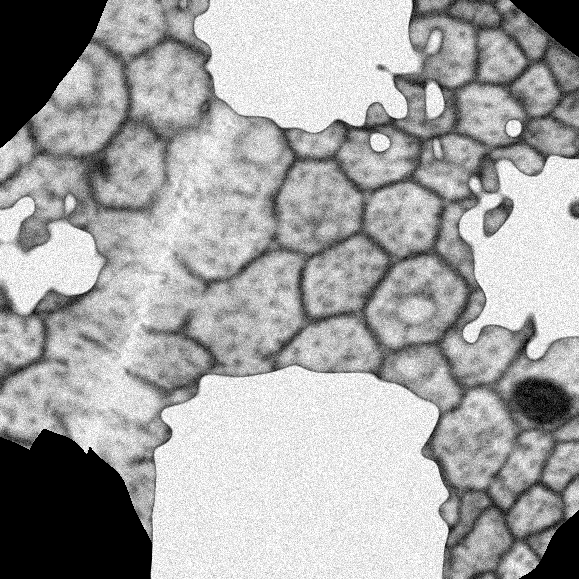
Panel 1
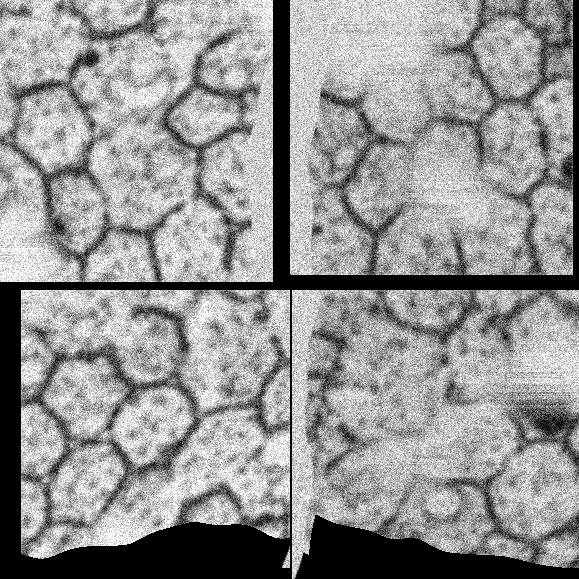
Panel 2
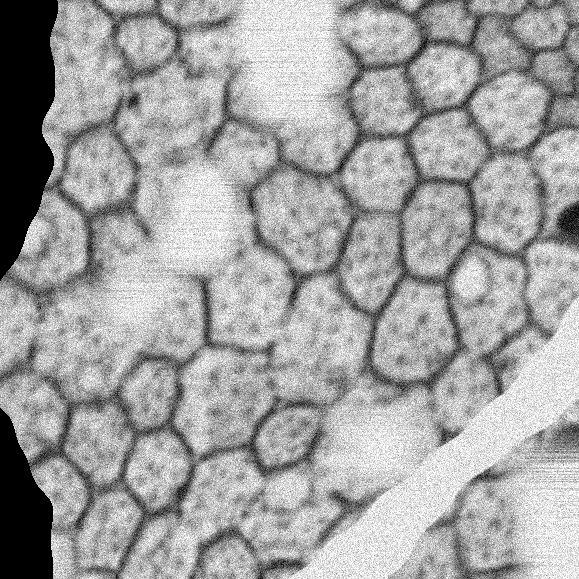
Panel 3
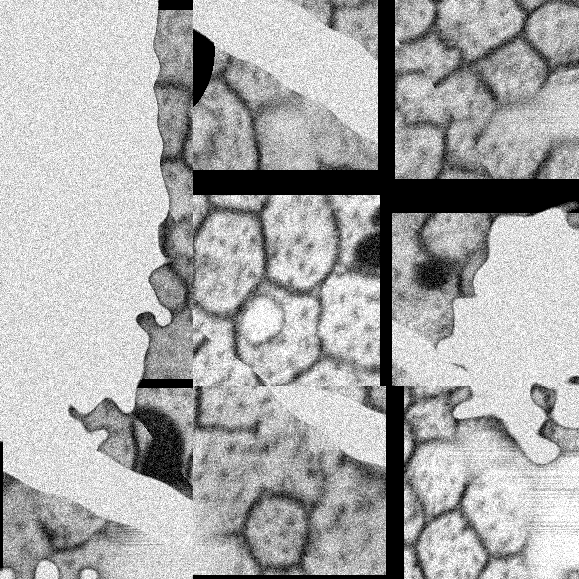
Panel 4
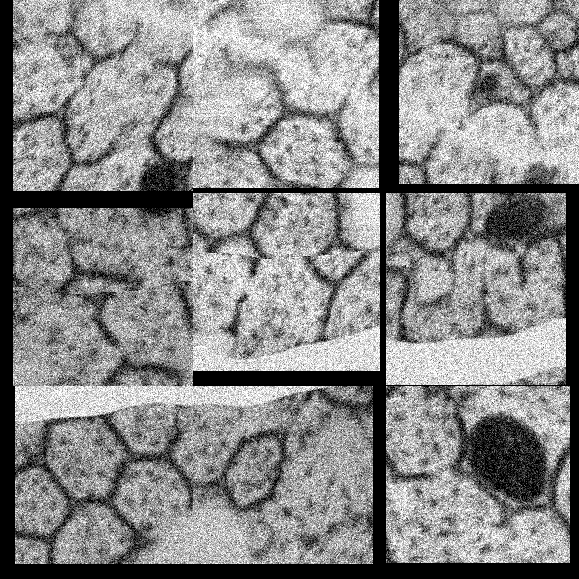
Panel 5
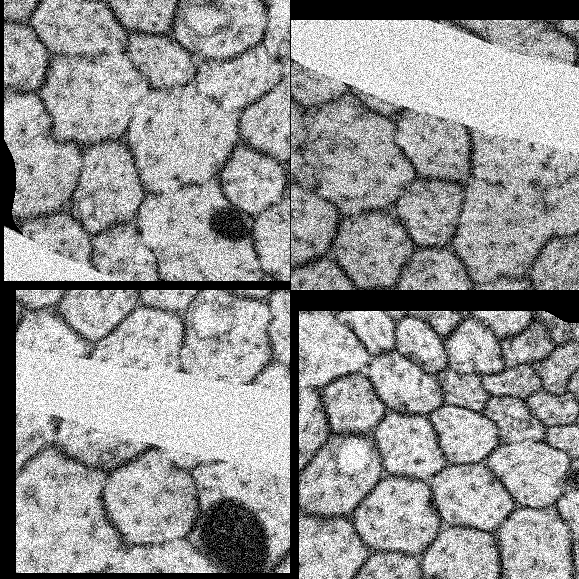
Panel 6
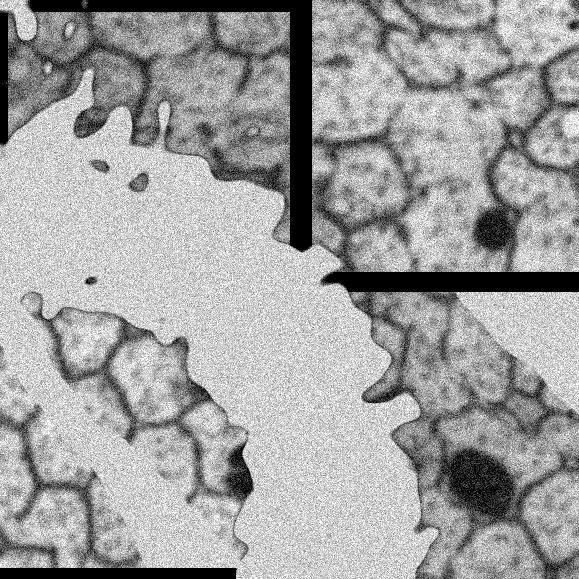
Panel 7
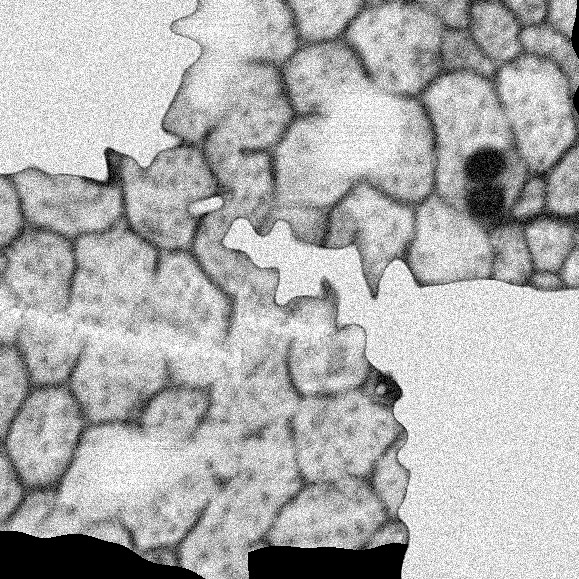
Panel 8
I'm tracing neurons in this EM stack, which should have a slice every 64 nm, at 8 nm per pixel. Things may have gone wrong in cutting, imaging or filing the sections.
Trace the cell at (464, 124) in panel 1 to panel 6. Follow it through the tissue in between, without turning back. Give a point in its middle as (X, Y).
(403, 385)

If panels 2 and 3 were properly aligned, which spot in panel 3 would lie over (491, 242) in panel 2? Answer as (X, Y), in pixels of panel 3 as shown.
(486, 307)

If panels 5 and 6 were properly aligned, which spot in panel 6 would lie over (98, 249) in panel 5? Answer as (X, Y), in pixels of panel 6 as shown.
(177, 264)

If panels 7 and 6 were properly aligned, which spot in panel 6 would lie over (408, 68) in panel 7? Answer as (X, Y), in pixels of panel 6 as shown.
(149, 69)

